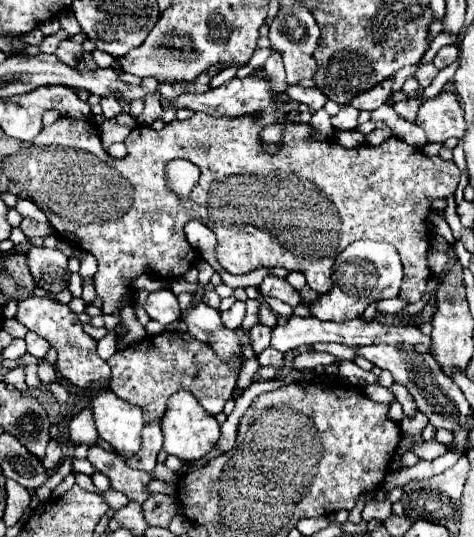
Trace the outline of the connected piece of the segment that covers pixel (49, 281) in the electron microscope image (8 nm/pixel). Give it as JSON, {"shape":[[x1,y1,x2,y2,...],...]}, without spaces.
{"shape":[[32,246,26,252,28,270,36,280,36,286,56,294,68,286,70,272,68,272,68,258,60,250,52,248,36,248]]}

